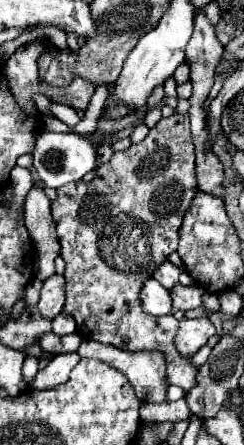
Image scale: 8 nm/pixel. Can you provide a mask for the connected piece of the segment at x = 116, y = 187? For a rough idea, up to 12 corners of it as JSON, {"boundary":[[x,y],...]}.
{"boundary":[[187,115],[161,119],[51,203],[85,341],[161,351],[179,321],[143,281],[197,193]]}

